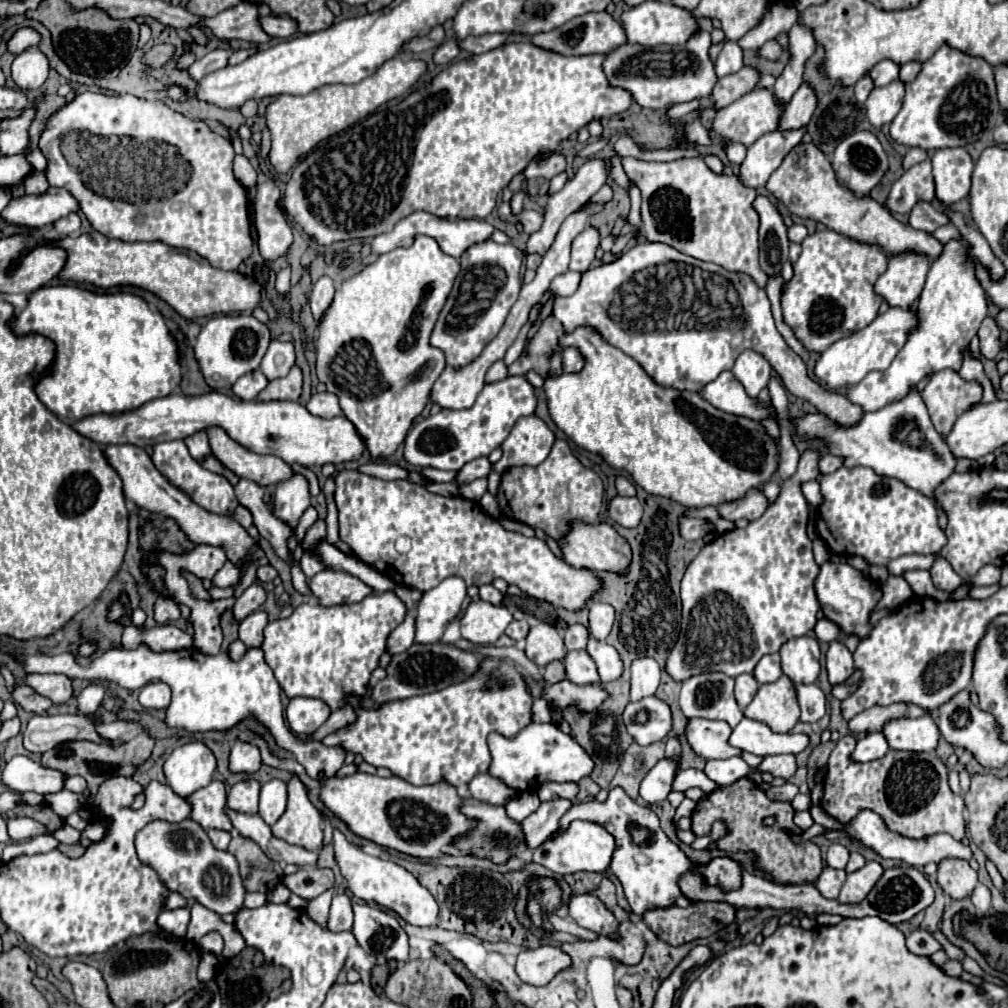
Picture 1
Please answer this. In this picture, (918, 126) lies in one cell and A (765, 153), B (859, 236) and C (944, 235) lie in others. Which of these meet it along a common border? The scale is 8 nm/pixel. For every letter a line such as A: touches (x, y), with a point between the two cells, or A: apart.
A: apart
B: apart
C: apart

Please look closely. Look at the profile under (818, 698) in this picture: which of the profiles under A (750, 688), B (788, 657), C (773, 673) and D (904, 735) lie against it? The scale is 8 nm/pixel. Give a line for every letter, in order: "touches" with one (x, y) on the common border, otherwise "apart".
A: apart
B: touches (805, 683)
C: apart
D: apart

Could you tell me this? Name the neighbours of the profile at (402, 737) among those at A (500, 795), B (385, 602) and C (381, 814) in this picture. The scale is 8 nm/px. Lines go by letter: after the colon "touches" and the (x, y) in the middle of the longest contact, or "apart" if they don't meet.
A: touches (470, 780)
B: touches (353, 697)
C: touches (431, 784)

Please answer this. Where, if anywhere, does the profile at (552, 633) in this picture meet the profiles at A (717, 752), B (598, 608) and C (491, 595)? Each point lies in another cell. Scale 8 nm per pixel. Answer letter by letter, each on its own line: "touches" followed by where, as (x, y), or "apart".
A: apart
B: apart
C: apart

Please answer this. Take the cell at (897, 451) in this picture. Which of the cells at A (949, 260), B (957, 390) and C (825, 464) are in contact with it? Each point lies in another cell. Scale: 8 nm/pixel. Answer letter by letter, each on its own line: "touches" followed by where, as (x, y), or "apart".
A: touches (890, 404)
B: touches (929, 416)
C: touches (835, 456)

